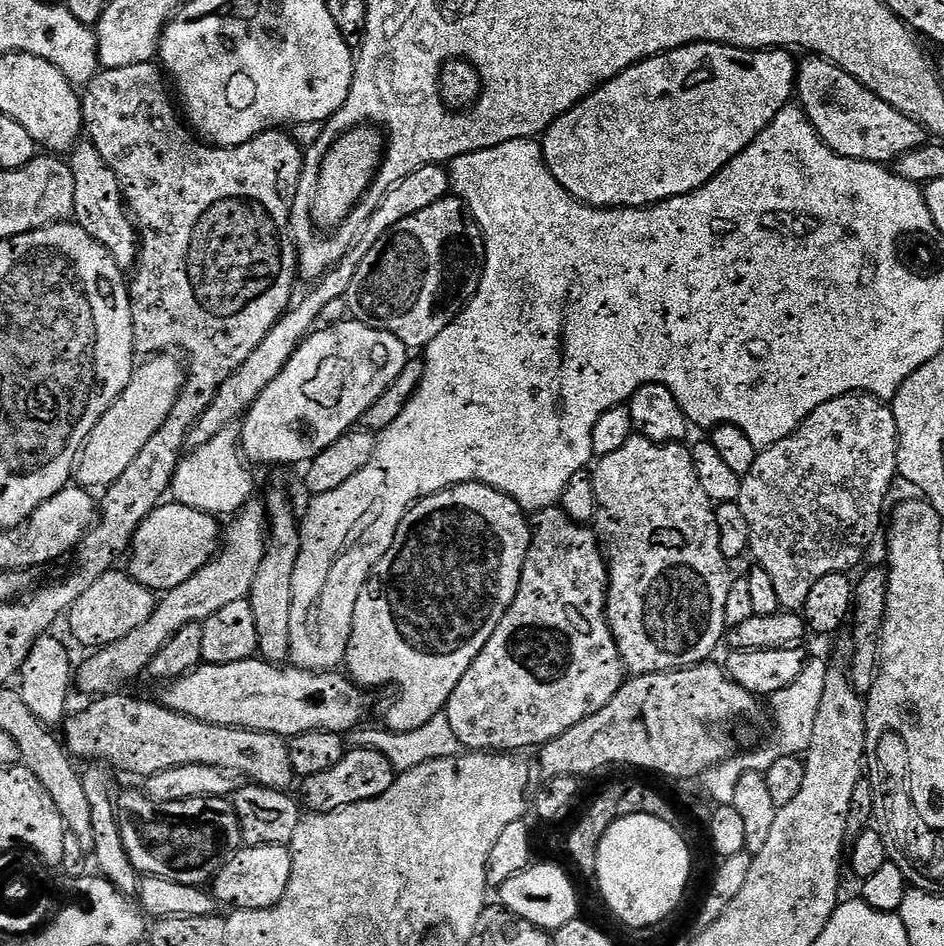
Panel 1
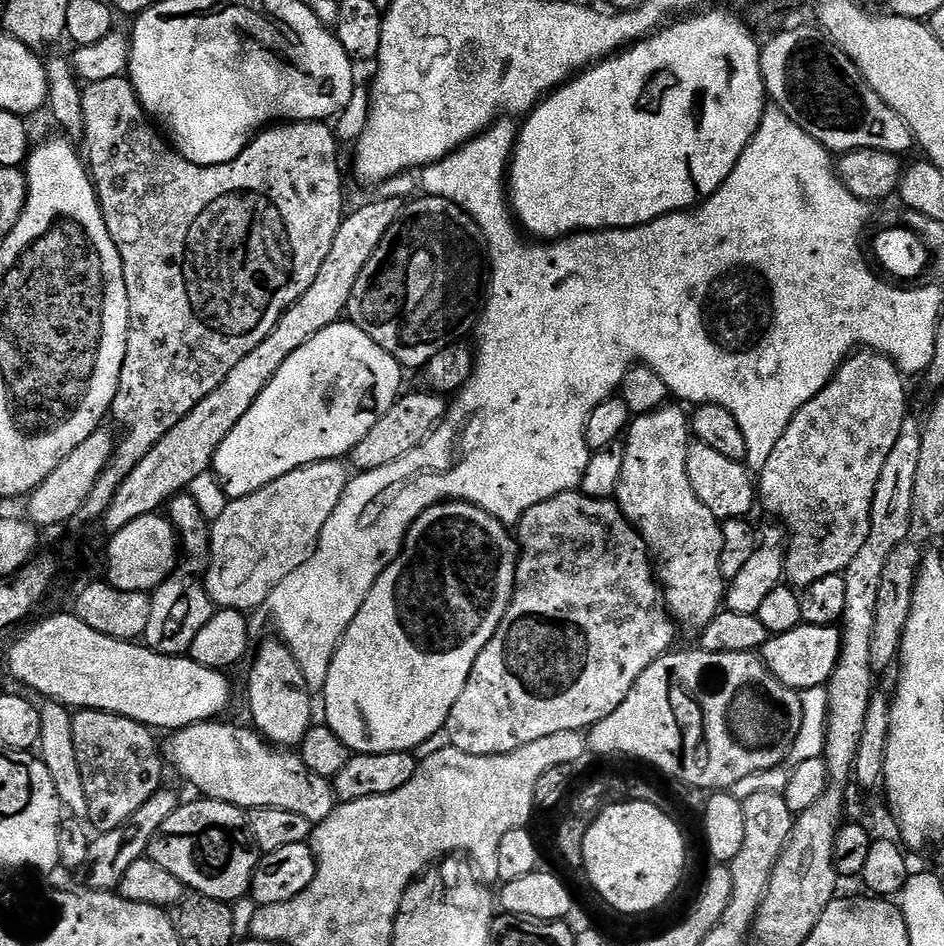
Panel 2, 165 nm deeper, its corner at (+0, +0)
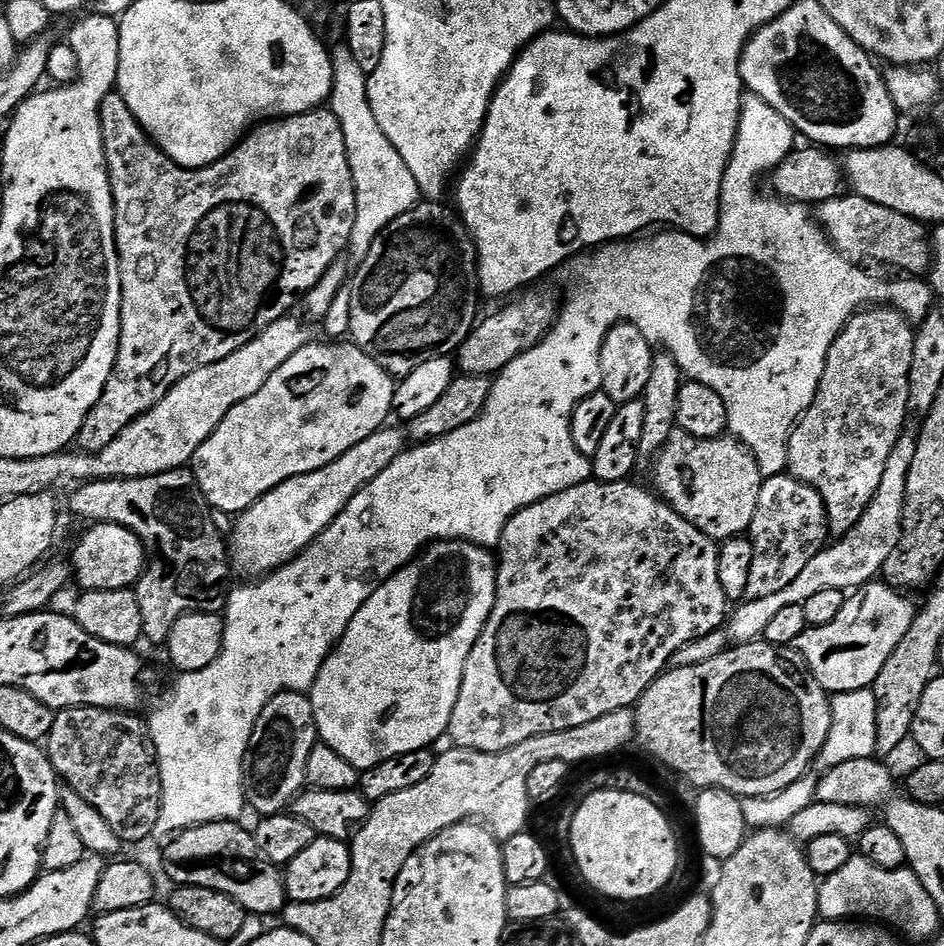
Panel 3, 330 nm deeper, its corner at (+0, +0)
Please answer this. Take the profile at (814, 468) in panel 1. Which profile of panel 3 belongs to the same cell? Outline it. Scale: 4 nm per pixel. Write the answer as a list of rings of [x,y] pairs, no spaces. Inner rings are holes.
[[[872,306],[863,312],[857,312],[852,317],[850,323],[844,327],[840,337],[834,342],[834,346],[830,346],[830,354],[826,358],[826,370],[822,374],[822,382],[820,383],[818,394],[814,398],[812,405],[808,407],[807,412],[801,416],[800,423],[796,425],[792,436],[788,439],[787,471],[795,480],[806,482],[814,490],[818,490],[818,494],[826,506],[828,531],[833,537],[841,538],[858,526],[858,522],[866,514],[872,499],[878,494],[878,488],[882,486],[882,476],[886,474],[886,462],[890,458],[890,452],[894,450],[894,446],[900,441],[900,437],[905,435],[906,428],[904,428],[904,423],[907,422],[908,416],[910,417],[910,409],[908,407],[910,402],[910,362],[914,358],[915,337],[916,332],[908,317],[896,311],[895,308]]]

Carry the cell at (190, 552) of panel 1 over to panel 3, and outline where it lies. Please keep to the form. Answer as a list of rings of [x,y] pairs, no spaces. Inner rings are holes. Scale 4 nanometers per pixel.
[[[93,523],[91,528],[92,530],[77,544],[72,560],[70,559],[75,583],[77,580],[81,589],[90,592],[132,588],[146,567],[144,544],[128,528],[117,524]]]

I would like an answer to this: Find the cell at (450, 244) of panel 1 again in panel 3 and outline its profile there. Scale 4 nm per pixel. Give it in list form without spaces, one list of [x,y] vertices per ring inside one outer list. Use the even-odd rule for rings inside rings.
[[[421,202],[416,207],[411,208],[406,214],[402,214],[402,218],[394,221],[388,227],[388,231],[383,232],[372,243],[372,249],[368,251],[368,255],[363,257],[362,264],[364,264],[364,269],[360,272],[360,285],[354,288],[352,292],[350,326],[348,327],[351,343],[361,348],[370,358],[374,358],[374,362],[378,362],[378,366],[386,369],[393,378],[409,376],[414,370],[418,370],[418,366],[439,361],[441,358],[451,357],[459,352],[462,342],[466,342],[466,338],[478,323],[476,311],[480,308],[482,293],[480,290],[480,262],[476,259],[476,243],[472,240],[472,235],[468,232],[468,228],[463,220],[449,205],[449,209],[446,205],[447,203],[444,202]]]

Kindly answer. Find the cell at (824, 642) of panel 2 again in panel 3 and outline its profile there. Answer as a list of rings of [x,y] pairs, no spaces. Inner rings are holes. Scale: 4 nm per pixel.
[[[873,582],[864,585],[863,588],[855,589],[845,599],[842,610],[838,610],[838,618],[826,626],[813,628],[809,626],[794,645],[795,651],[800,651],[800,656],[805,660],[807,671],[824,687],[829,694],[838,692],[853,692],[863,688],[871,688],[876,683],[878,674],[882,674],[882,666],[886,666],[886,660],[902,638],[906,638],[906,632],[914,622],[918,608],[907,600],[903,591],[897,590],[887,582]]]

